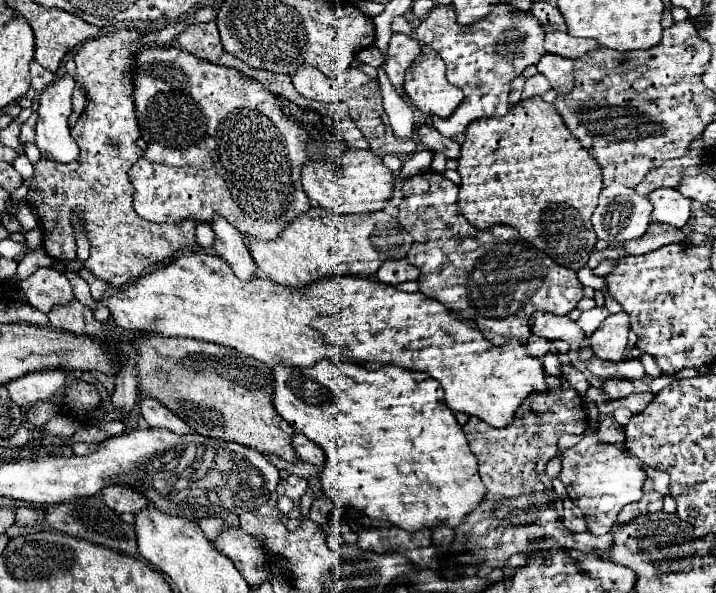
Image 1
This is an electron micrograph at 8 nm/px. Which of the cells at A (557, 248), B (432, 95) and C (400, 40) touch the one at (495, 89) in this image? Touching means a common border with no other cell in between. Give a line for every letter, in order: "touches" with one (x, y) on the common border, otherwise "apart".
A: touches (486, 117)
B: touches (448, 82)
C: touches (418, 41)

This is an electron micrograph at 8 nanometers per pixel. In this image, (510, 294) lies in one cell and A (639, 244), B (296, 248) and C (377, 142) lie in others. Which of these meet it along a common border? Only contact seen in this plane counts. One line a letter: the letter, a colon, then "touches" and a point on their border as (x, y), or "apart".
A: apart
B: touches (401, 227)
C: apart

